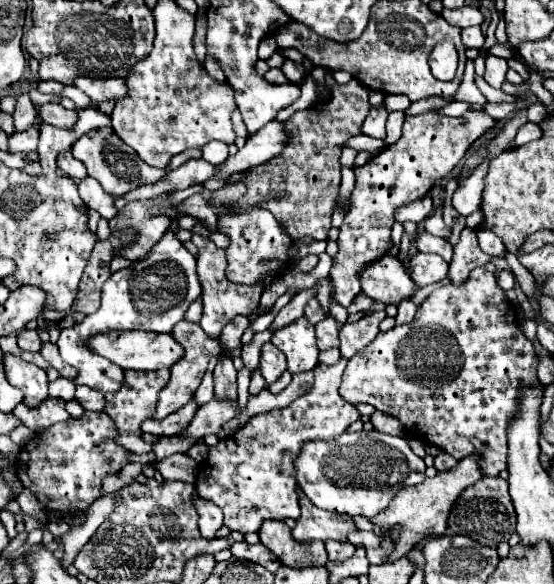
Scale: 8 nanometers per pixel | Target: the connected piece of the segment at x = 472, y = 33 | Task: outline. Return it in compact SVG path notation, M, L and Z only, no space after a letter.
M468 27L468 29L462 29L462 43L466 47L476 47L480 49L484 45L484 35L480 31L480 27Z

